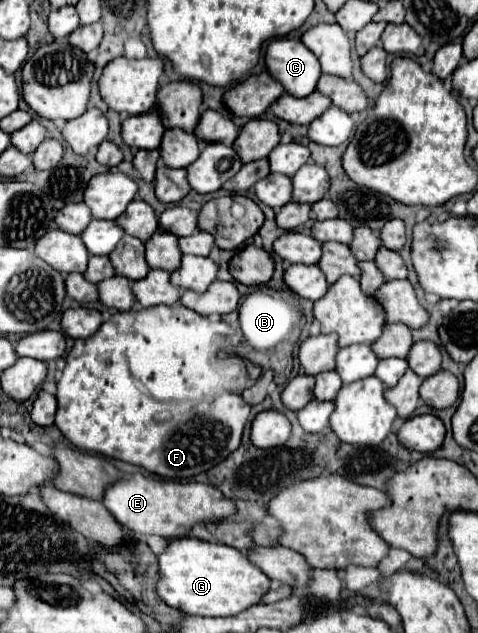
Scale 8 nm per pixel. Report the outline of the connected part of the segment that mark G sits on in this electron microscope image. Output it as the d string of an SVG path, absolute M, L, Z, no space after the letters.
M183 537L183 539L169 541L167 551L159 555L159 573L161 573L161 579L157 583L157 591L161 599L171 607L183 609L183 613L187 615L231 617L255 603L261 603L263 595L271 589L271 579L263 571L259 571L251 561L247 561L247 555L223 543L209 543L209 541L201 541L195 537Z

